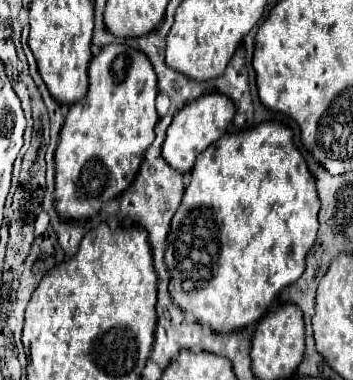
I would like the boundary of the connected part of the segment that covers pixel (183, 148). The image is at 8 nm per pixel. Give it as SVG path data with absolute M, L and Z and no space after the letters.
M209 92L203 94L201 98L185 104L175 116L171 126L167 128L167 138L163 142L163 158L167 160L167 164L179 172L189 172L195 164L197 154L201 154L203 150L207 150L213 142L217 142L217 138L221 138L231 120L235 116L235 104L229 96L221 94L221 92Z

